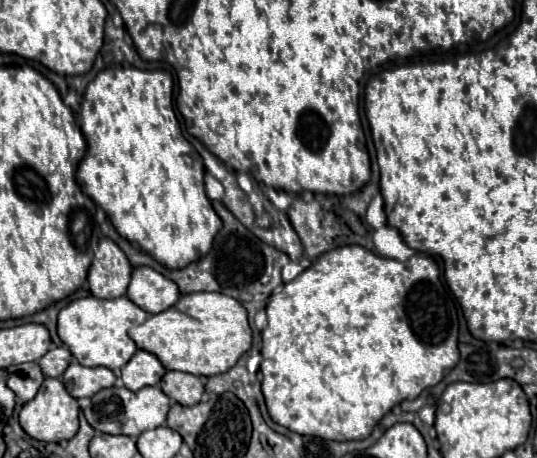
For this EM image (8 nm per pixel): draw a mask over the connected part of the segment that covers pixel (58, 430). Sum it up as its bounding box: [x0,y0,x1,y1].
[20,378,80,442]

